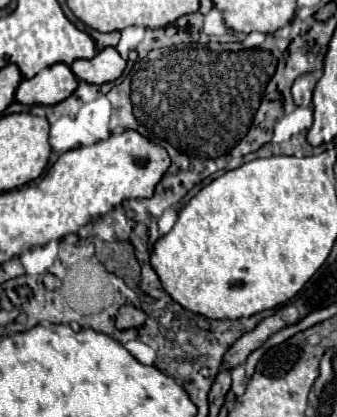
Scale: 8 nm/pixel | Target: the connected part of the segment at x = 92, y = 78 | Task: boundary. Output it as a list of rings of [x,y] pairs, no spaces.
[[[106,47],[98,51],[94,59],[76,59],[70,65],[70,69],[80,81],[96,83],[96,85],[116,81],[124,73],[124,67],[126,61],[120,57],[120,53],[114,47]]]

